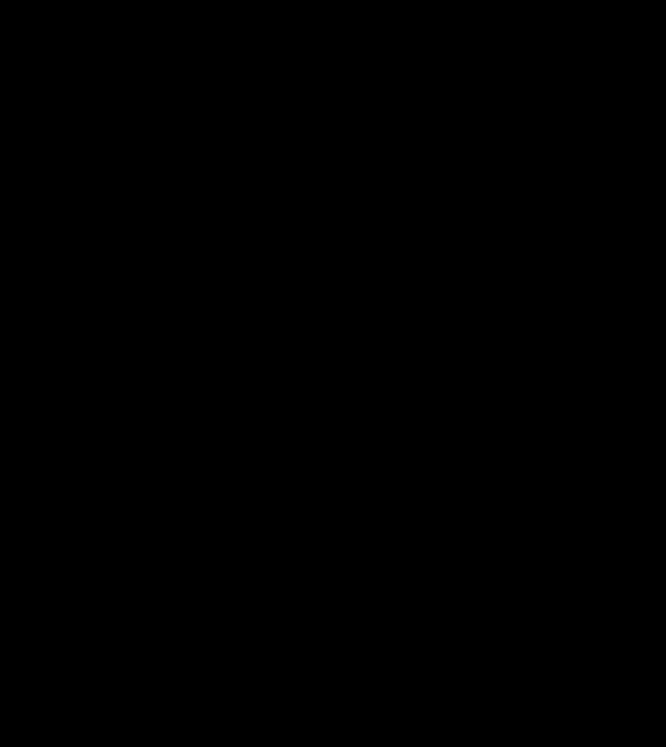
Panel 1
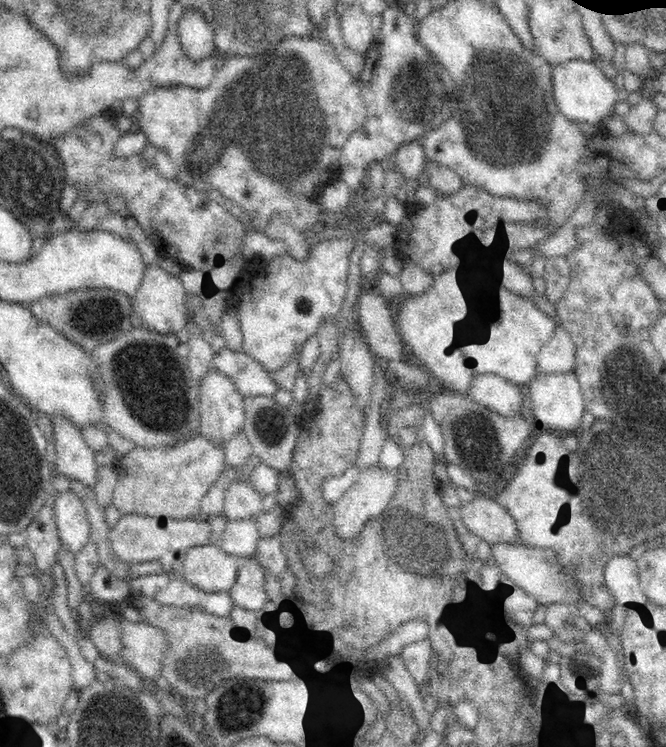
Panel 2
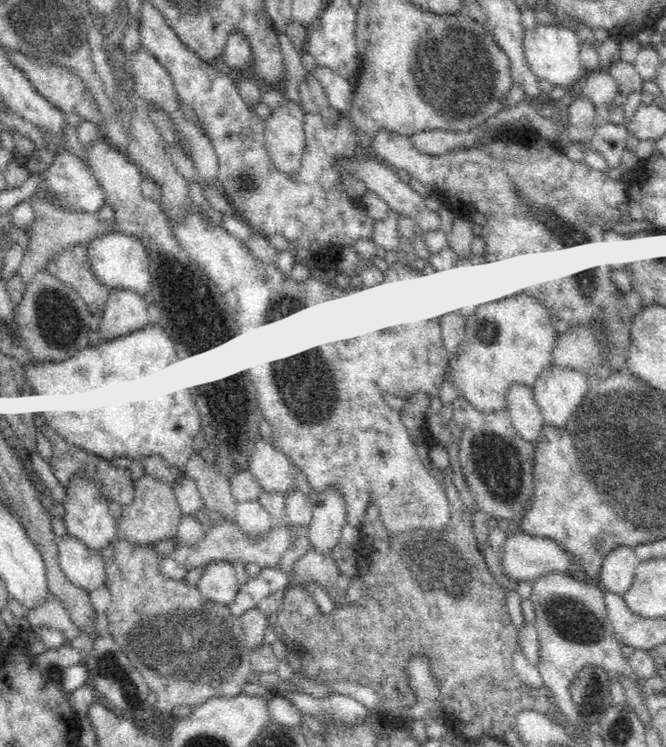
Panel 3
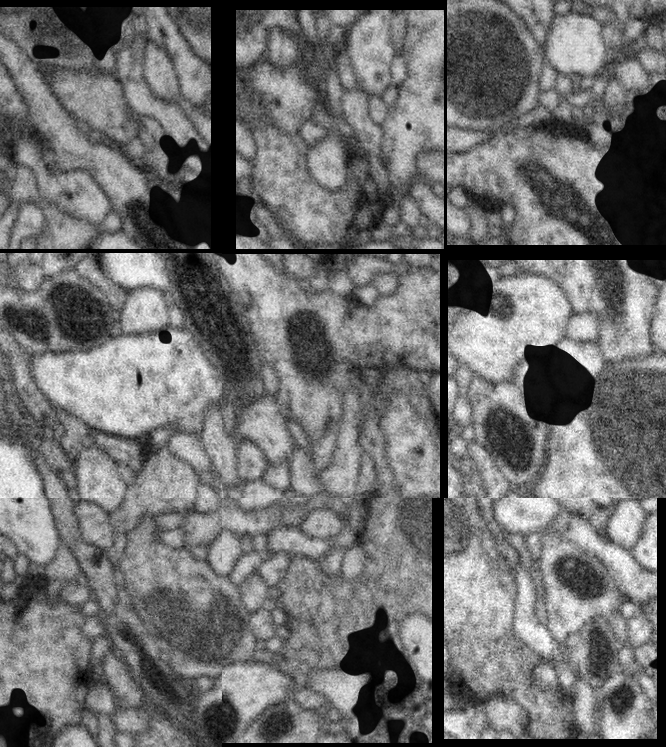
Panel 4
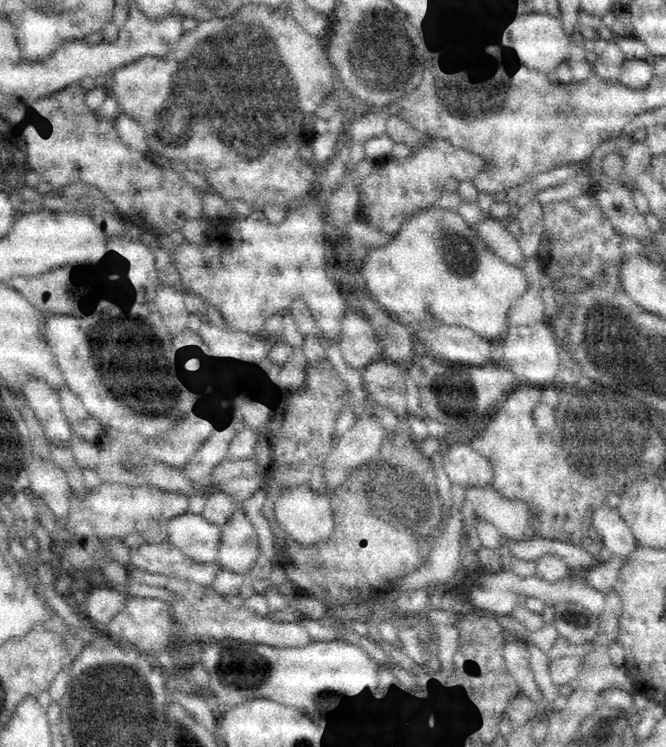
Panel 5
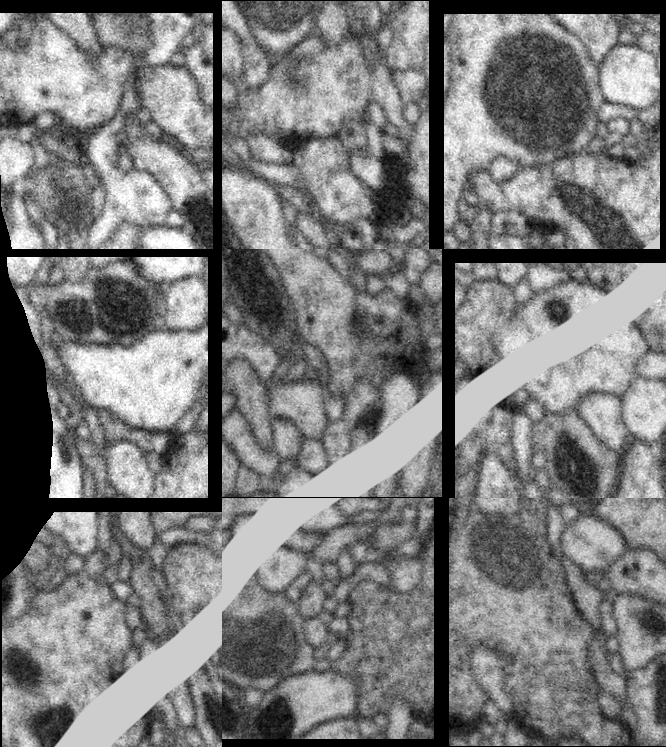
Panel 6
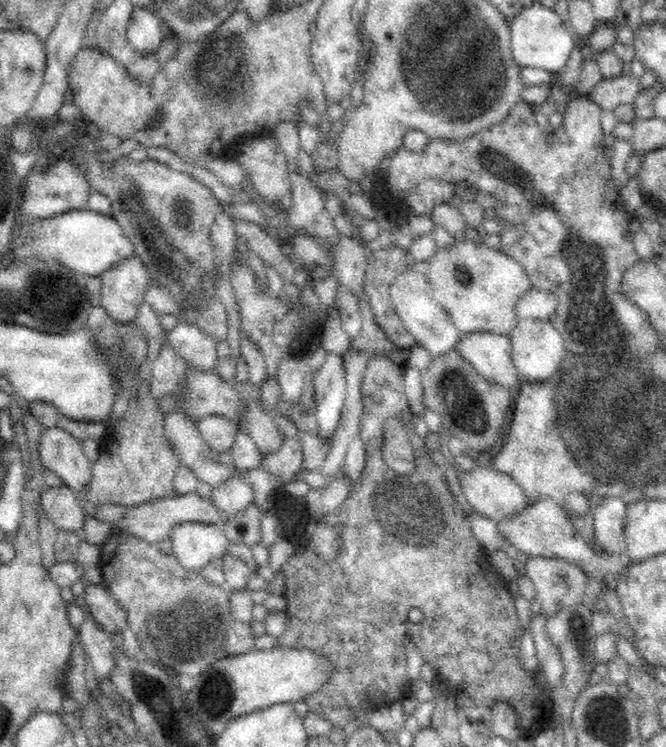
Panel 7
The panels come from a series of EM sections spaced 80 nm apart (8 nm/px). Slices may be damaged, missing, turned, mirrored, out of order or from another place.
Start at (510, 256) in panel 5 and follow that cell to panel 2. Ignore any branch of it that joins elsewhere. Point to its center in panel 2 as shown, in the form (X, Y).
(514, 279)

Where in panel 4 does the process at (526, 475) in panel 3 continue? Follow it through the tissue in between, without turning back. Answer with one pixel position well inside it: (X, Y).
(517, 438)

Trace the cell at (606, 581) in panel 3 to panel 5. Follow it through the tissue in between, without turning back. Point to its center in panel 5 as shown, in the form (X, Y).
(609, 523)

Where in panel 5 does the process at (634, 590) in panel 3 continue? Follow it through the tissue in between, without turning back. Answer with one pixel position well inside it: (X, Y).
(644, 506)

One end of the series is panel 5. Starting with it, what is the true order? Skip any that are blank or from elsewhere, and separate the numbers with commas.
5, 2, 7, 6, 4, 3

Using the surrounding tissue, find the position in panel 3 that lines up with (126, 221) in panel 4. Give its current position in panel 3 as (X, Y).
(114, 216)

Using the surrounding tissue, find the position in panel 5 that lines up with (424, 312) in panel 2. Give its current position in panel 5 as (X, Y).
(398, 270)

